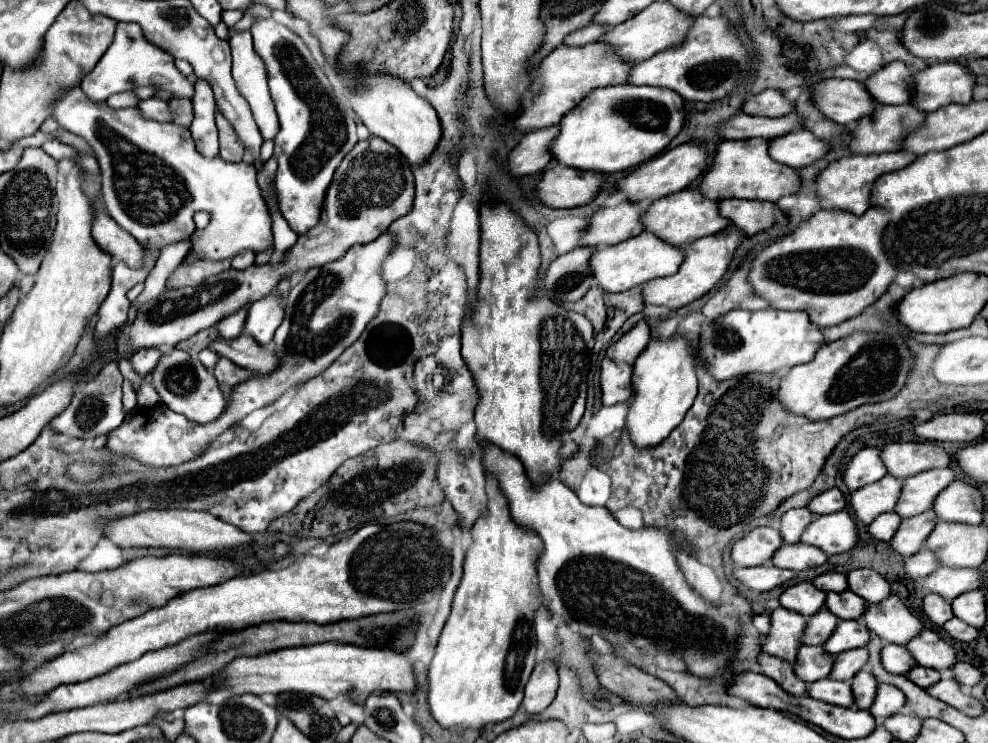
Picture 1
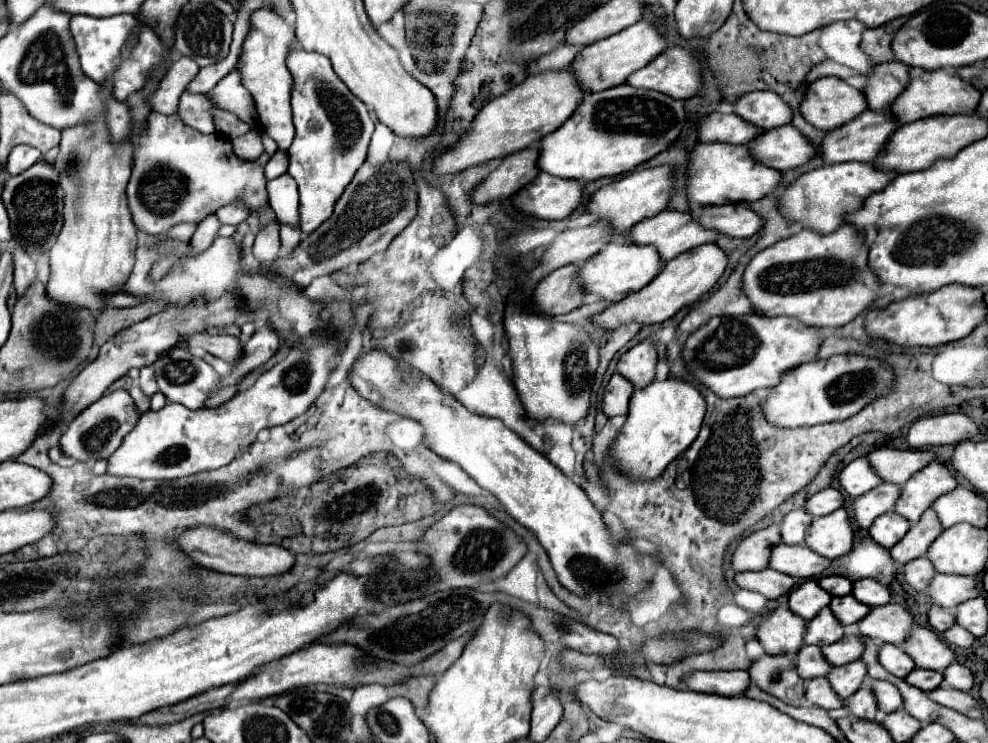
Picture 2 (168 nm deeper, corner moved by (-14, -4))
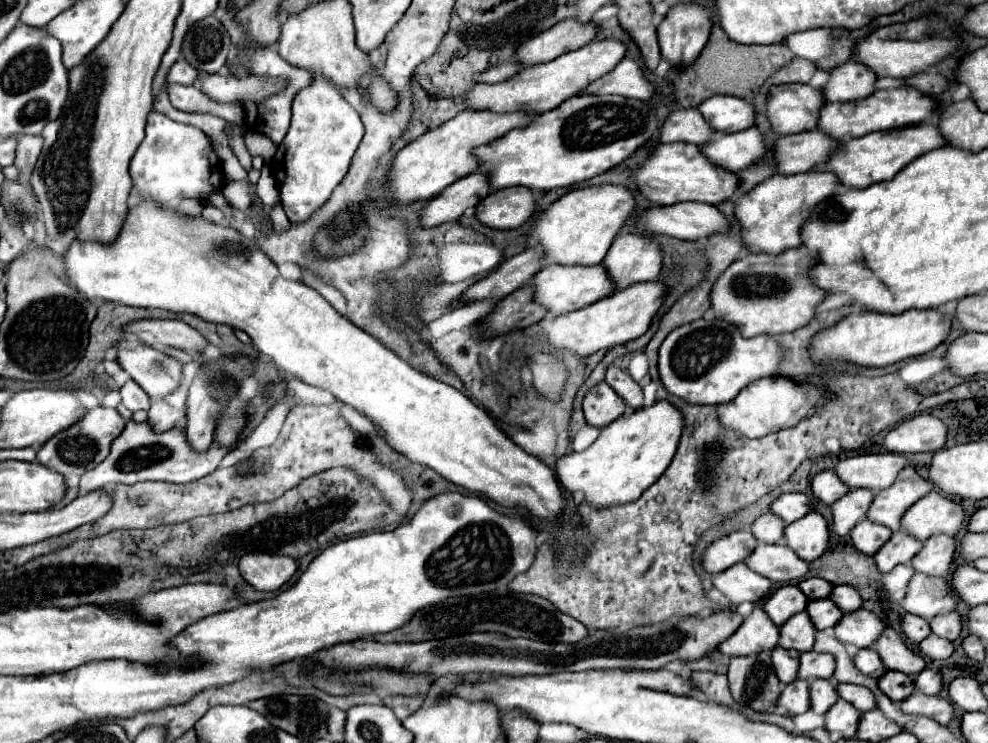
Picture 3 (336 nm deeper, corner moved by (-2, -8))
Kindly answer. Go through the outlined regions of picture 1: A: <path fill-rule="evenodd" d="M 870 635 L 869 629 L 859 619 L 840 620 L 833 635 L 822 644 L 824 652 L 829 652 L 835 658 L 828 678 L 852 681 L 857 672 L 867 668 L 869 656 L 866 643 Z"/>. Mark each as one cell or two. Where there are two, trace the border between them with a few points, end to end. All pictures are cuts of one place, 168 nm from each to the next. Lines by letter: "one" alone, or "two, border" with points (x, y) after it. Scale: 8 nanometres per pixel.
A: two, border (865, 647), (847, 649), (834, 656)

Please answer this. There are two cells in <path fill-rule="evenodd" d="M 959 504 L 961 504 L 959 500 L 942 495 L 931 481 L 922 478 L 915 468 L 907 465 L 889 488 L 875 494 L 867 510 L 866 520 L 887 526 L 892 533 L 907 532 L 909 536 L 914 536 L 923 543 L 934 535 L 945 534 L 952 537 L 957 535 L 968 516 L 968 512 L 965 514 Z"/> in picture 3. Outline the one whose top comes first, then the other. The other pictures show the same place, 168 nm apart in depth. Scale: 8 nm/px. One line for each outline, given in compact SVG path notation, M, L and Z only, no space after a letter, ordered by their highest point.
M907 465L889 488L875 494L866 520L887 526L892 533L898 532L905 511L934 488L931 481L922 478L915 468Z
M934 488L905 511L900 531L907 532L922 543L939 534L954 537L968 516L959 504L959 500L945 497Z

